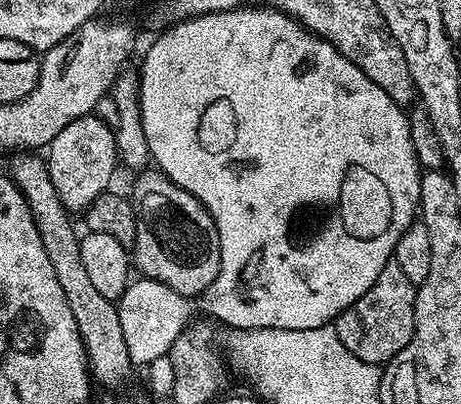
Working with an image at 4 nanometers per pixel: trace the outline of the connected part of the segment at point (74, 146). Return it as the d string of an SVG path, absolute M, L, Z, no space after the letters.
M96 113L71 120L47 148L47 165L51 184L59 192L59 200L70 212L85 212L101 194L110 189L109 181L119 170L114 127L108 126Z

